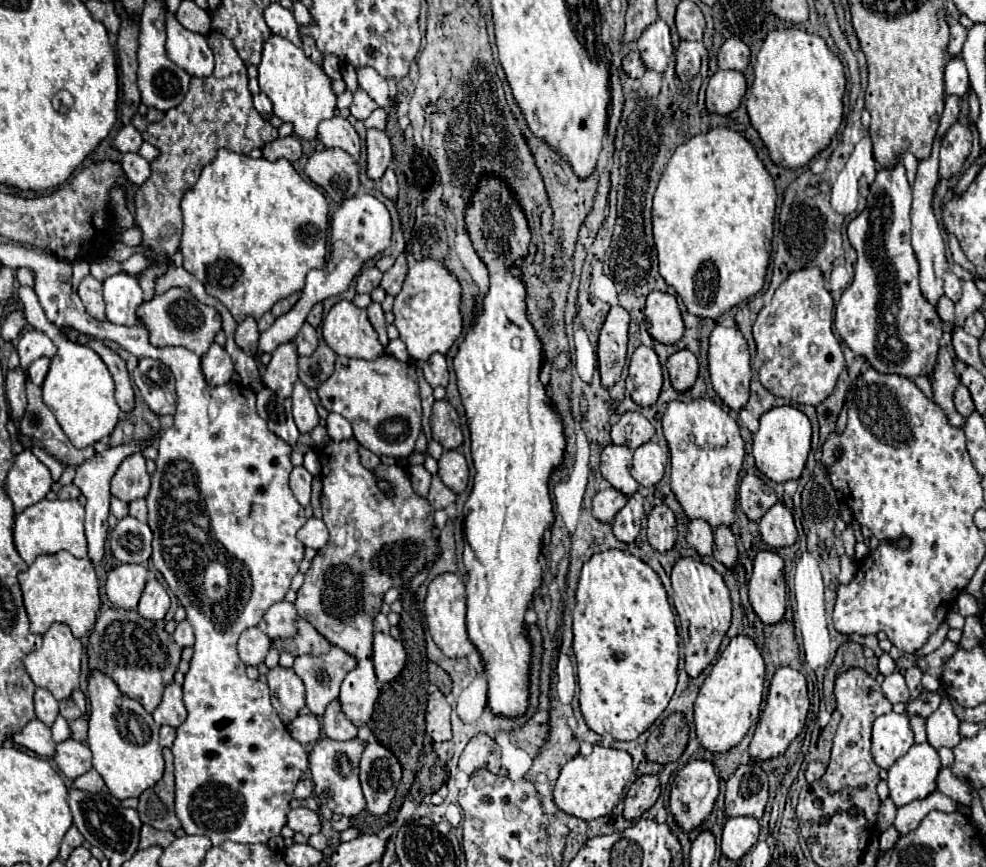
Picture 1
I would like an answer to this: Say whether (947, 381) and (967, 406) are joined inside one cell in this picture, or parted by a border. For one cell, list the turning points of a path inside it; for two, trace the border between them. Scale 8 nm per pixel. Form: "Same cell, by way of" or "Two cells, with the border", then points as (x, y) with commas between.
Two cells, with the border (960, 383), (958, 384), (958, 387), (954, 390), (953, 393), (953, 407), (963, 417), (965, 417)

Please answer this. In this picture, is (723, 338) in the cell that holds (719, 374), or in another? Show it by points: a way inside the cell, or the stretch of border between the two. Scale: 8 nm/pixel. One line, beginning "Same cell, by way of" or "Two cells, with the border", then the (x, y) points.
Same cell, by way of (715, 356)

